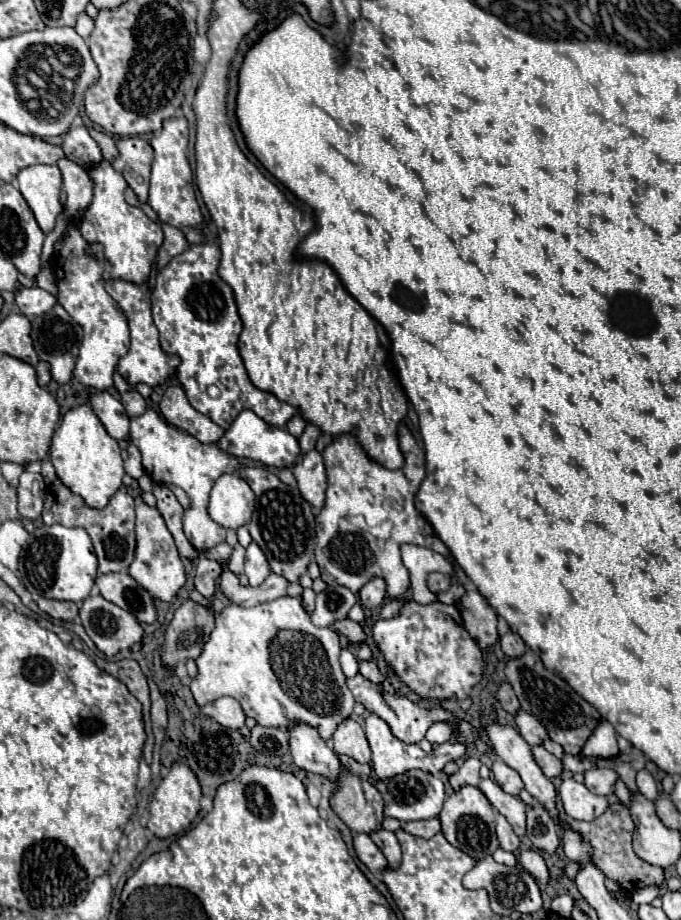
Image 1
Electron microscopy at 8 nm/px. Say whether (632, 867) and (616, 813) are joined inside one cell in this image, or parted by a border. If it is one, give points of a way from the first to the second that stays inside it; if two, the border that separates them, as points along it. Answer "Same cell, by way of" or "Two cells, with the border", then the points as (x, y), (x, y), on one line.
Same cell, by way of (622, 840)

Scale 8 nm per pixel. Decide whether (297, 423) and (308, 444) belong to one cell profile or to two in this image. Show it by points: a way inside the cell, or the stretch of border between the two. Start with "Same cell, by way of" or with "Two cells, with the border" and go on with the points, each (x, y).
Two cells, with the border (298, 439), (301, 437), (301, 434), (303, 434), (303, 430), (305, 430), (306, 427), (308, 427), (308, 423)

